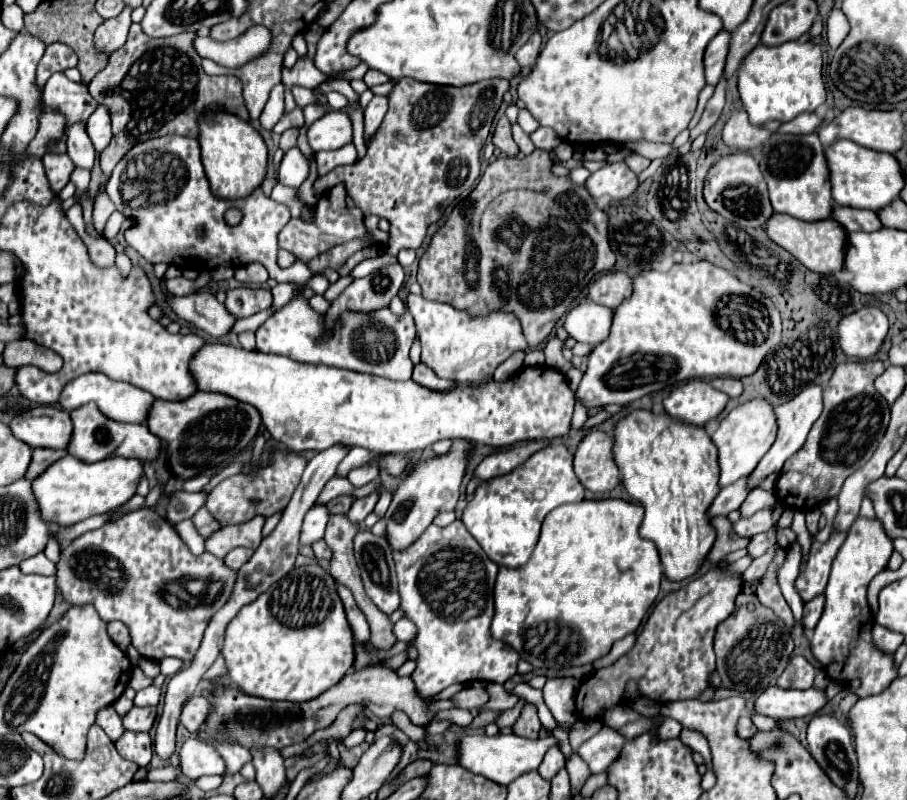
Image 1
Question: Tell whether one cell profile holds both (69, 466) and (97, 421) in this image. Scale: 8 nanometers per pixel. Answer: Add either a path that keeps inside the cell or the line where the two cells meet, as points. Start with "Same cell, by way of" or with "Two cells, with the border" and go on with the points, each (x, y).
Two cells, with the border (67, 454), (73, 455), (87, 464), (97, 463), (117, 456), (139, 459), (143, 464)

